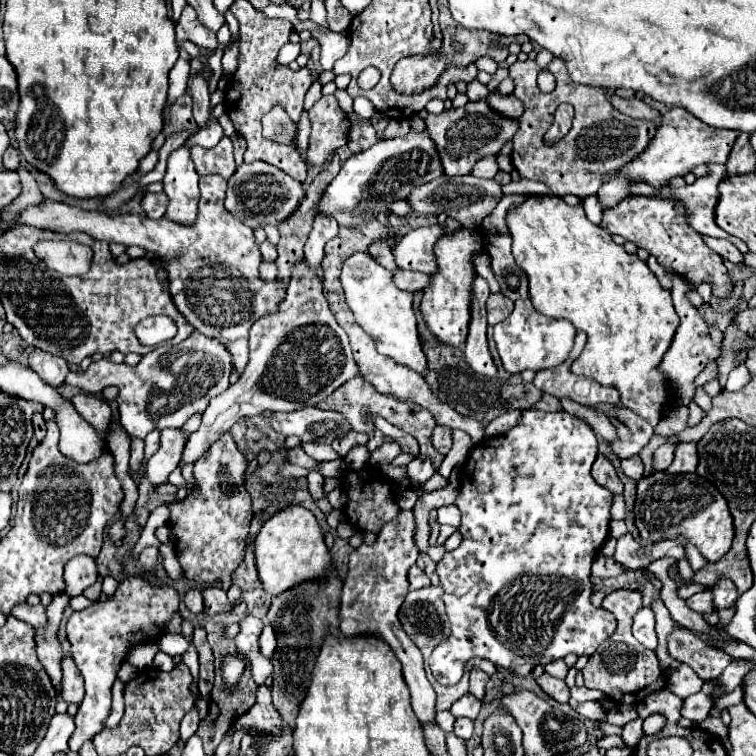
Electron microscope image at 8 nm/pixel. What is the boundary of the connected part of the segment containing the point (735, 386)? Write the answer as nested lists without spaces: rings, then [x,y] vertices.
[[[734,368],[734,370],[728,374],[726,390],[740,390],[748,380],[750,380],[748,368]]]

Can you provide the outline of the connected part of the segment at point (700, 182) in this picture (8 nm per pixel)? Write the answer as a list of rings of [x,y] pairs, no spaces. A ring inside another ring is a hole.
[[[708,164],[706,168],[708,168],[708,174],[706,174],[706,176],[696,178],[694,184],[688,184],[688,186],[682,186],[682,188],[668,188],[668,186],[664,186],[662,190],[654,190],[654,186],[646,186],[646,184],[636,182],[634,186],[630,186],[630,190],[634,190],[634,194],[638,194],[638,196],[670,198],[672,202],[678,202],[678,204],[684,206],[684,210],[686,210],[686,220],[690,222],[690,228],[694,228],[694,230],[700,232],[700,234],[726,238],[726,240],[730,240],[742,254],[746,254],[746,252],[748,252],[748,246],[746,246],[742,240],[738,240],[738,238],[734,238],[734,236],[722,232],[722,230],[716,226],[716,222],[712,222],[712,220],[714,220],[714,218],[712,218],[712,214],[714,214],[714,204],[716,204],[716,200],[718,200],[718,190],[716,190],[716,186],[718,186],[718,182],[726,176],[726,166],[724,166],[724,164]]]

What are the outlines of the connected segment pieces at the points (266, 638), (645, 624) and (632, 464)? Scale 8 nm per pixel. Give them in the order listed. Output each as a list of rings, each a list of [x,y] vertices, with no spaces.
[[[266,624],[262,628],[262,634],[260,634],[260,652],[264,654],[264,658],[272,658],[276,650],[276,638],[274,638],[274,628],[270,624]]]
[[[642,608],[636,616],[634,616],[634,626],[632,626],[632,634],[634,638],[650,648],[650,650],[656,650],[658,646],[658,638],[656,638],[656,632],[654,632],[654,612],[650,608]]]
[[[640,456],[638,458],[626,458],[626,460],[622,460],[622,470],[624,470],[624,474],[628,478],[638,480],[642,476],[642,472],[644,472],[644,464],[642,464]]]

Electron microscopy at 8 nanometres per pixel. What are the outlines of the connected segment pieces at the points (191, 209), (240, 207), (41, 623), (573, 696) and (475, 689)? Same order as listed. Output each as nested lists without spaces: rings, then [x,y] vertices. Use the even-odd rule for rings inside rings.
[[[186,146],[170,154],[162,184],[164,194],[168,196],[168,208],[164,218],[168,218],[170,222],[192,226],[198,214],[200,190],[198,190],[198,172]]]
[[[244,162],[242,166],[236,168],[232,178],[228,180],[228,190],[226,190],[226,200],[224,206],[226,210],[232,210],[232,214],[240,220],[246,222],[252,230],[264,228],[264,226],[280,226],[304,200],[304,188],[298,180],[290,178],[288,174],[282,174],[276,166],[270,166],[266,162]]]
[[[20,604],[16,610],[12,610],[14,616],[26,620],[28,624],[32,624],[34,628],[44,628],[48,624],[48,618],[46,618],[46,608],[42,604],[38,606],[28,606],[28,604]]]
[[[574,686],[570,690],[570,706],[576,708],[580,706],[582,702],[588,702],[588,700],[606,700],[606,694],[602,694],[600,690],[590,690],[586,686]]]
[[[472,670],[472,672],[470,672],[470,692],[472,692],[478,700],[484,698],[484,686],[486,686],[488,680],[490,680],[490,676],[488,676],[486,672],[482,672],[482,670]]]

